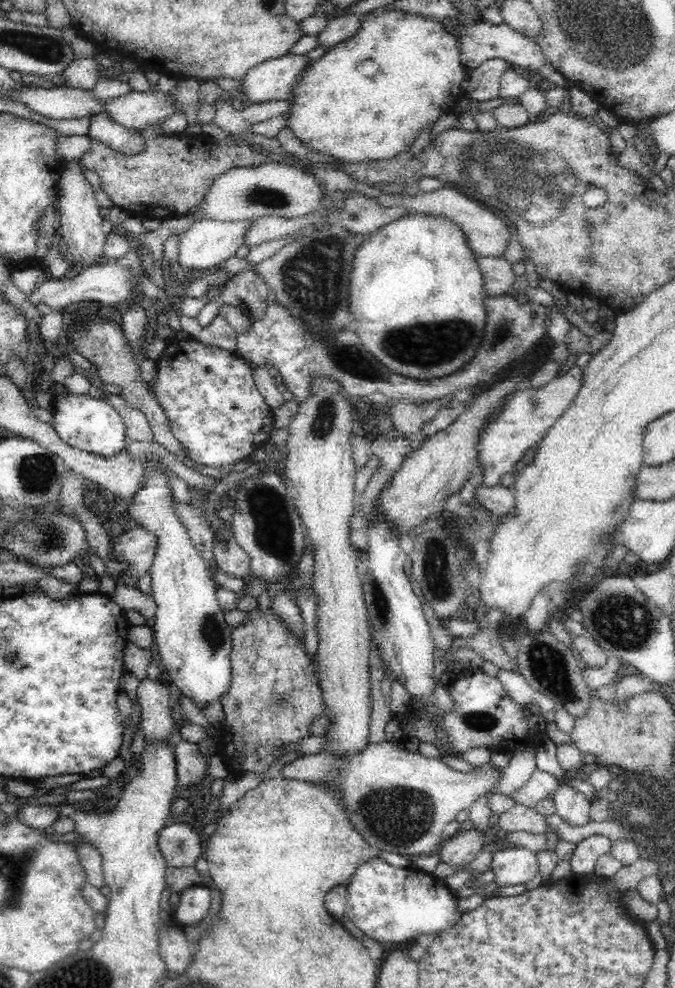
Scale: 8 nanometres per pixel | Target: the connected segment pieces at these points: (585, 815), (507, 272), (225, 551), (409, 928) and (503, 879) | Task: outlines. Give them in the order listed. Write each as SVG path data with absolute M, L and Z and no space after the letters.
M563 784L554 796L555 812L562 821L574 827L581 827L591 820L591 805L581 793L575 792Z
M474 256L482 275L482 288L486 296L506 295L514 282L512 265L504 257Z
M234 538L228 540L218 540L212 546L214 559L220 570L231 578L247 580L250 577L250 560L248 555L244 553Z
M375 852L367 863L357 866L353 878L347 884L347 905L345 916L367 937L378 942L392 944L415 944L418 938L438 936L449 931L463 913L457 903L457 897L442 882L430 873L414 868L394 868L378 859Z
M508 848L494 854L490 869L498 886L525 885L538 875L539 862L530 850Z

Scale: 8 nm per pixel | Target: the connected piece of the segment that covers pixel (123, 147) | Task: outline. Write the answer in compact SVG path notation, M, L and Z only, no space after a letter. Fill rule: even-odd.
M104 113L91 118L85 136L89 140L96 139L98 143L125 156L138 156L144 152L145 140L138 132L132 132L130 129L112 122Z

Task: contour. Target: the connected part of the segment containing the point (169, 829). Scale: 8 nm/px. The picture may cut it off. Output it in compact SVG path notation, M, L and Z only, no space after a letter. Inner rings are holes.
M167 823L156 836L156 847L166 861L166 868L193 867L198 858L202 856L202 844L200 836L185 823Z

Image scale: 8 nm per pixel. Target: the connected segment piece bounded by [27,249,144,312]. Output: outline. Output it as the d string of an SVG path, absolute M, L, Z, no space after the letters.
M129 249L128 253L122 259L110 259L106 264L100 266L85 266L85 269L74 276L73 279L54 279L43 281L32 294L28 294L29 304L37 308L41 303L48 305L53 312L60 312L65 307L73 303L82 301L94 301L101 305L115 306L122 304L127 299L130 292L136 286L136 277L144 275L142 267L140 267L140 259L138 255Z

